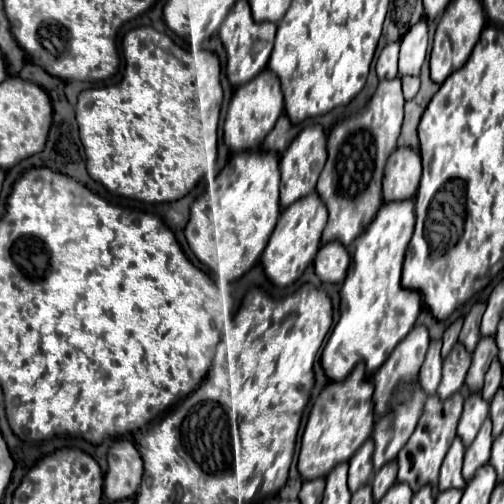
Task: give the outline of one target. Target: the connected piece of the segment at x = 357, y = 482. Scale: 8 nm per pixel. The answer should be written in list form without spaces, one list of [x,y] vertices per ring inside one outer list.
[[[369,438],[355,452],[355,456],[349,460],[349,490],[351,492],[357,492],[361,486],[371,482],[371,478],[373,478],[373,464],[371,464],[373,450],[375,450],[375,444]]]

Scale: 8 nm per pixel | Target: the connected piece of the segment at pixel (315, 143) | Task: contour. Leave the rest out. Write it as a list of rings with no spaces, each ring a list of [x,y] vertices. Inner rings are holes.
[[[307,126],[283,152],[279,168],[281,168],[281,206],[287,208],[295,200],[301,200],[303,196],[315,192],[317,178],[325,166],[327,150],[325,150],[325,132],[321,126]]]

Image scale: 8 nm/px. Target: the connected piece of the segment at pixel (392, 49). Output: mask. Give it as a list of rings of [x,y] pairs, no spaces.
[[[387,44],[377,60],[377,76],[379,80],[397,76],[397,60],[399,60],[399,44]]]

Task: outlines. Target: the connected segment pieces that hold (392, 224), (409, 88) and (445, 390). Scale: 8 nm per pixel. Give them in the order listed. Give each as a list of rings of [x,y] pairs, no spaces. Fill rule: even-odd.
[[[413,200],[385,202],[369,228],[349,246],[351,266],[341,286],[341,318],[321,354],[321,366],[329,380],[343,380],[359,362],[365,362],[367,376],[373,376],[399,340],[415,326],[421,312],[421,296],[401,286],[401,270],[413,226]]]
[[[403,76],[401,78],[403,82],[403,94],[405,94],[405,100],[413,100],[419,92],[419,78],[417,76]]]
[[[457,342],[451,354],[443,360],[443,380],[437,390],[441,400],[447,400],[449,396],[453,396],[463,388],[469,366],[471,366],[471,354],[465,350],[463,344]]]

